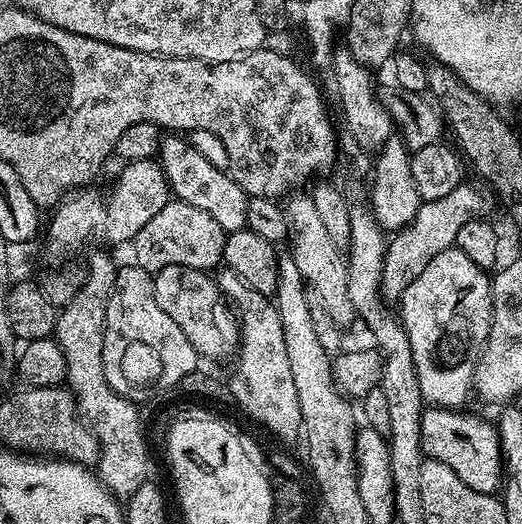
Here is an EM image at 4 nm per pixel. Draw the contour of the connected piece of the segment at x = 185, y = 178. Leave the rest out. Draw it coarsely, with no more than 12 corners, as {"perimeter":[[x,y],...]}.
{"perimeter":[[178,133],[157,162],[175,200],[224,232],[246,227],[247,193]]}

